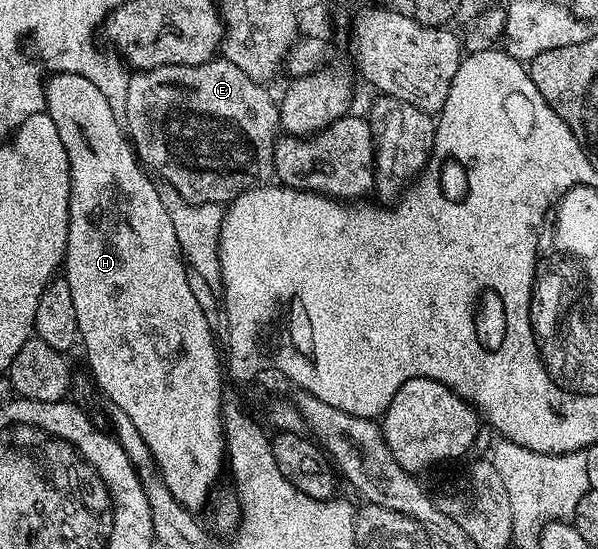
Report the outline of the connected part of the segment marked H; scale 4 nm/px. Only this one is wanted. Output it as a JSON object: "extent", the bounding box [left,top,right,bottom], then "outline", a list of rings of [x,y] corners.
{"extent":[43,72,225,512],"outline":[[[58,72],[50,75],[51,79],[46,79],[45,89],[43,92],[43,100],[45,103],[45,112],[53,120],[53,124],[57,124],[57,136],[61,136],[61,144],[65,144],[65,152],[69,156],[69,172],[71,173],[71,195],[69,196],[69,232],[67,233],[67,256],[63,260],[61,267],[62,273],[69,284],[69,293],[73,296],[73,309],[77,311],[77,324],[79,325],[79,338],[81,339],[81,346],[87,349],[87,365],[86,369],[89,371],[91,378],[97,387],[98,393],[104,399],[113,401],[118,407],[122,409],[133,420],[134,427],[141,434],[141,440],[145,440],[145,444],[149,448],[149,452],[153,452],[153,460],[157,464],[159,474],[165,480],[165,488],[169,488],[169,492],[173,492],[175,499],[180,502],[187,510],[192,512],[199,512],[199,509],[206,504],[207,501],[212,501],[211,489],[215,486],[215,481],[219,478],[219,473],[224,473],[225,470],[225,443],[223,440],[223,387],[225,385],[225,370],[221,365],[221,350],[215,347],[215,338],[211,335],[211,322],[207,319],[207,314],[203,311],[203,306],[199,303],[199,298],[195,295],[195,290],[191,287],[192,279],[189,277],[189,267],[183,261],[183,253],[179,250],[177,244],[177,232],[173,232],[173,220],[169,220],[169,212],[165,212],[165,204],[161,204],[161,196],[159,195],[159,186],[153,181],[152,175],[141,165],[138,158],[135,156],[135,147],[131,145],[128,135],[125,133],[124,123],[121,121],[120,115],[113,112],[113,108],[109,104],[109,100],[105,100],[105,95],[101,93],[101,88],[97,88],[97,84],[93,84],[93,80],[85,80],[85,76],[80,74],[61,74]]]}

